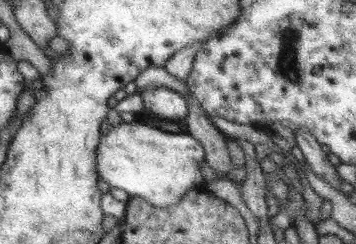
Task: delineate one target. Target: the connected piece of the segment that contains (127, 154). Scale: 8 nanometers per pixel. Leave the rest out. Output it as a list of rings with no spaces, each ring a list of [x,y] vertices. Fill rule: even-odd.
[[[121,122],[102,135],[97,150],[99,179],[109,187],[139,197],[155,208],[167,208],[181,202],[189,190],[205,184],[201,162],[206,161],[205,148],[191,134],[168,132],[144,122]]]

